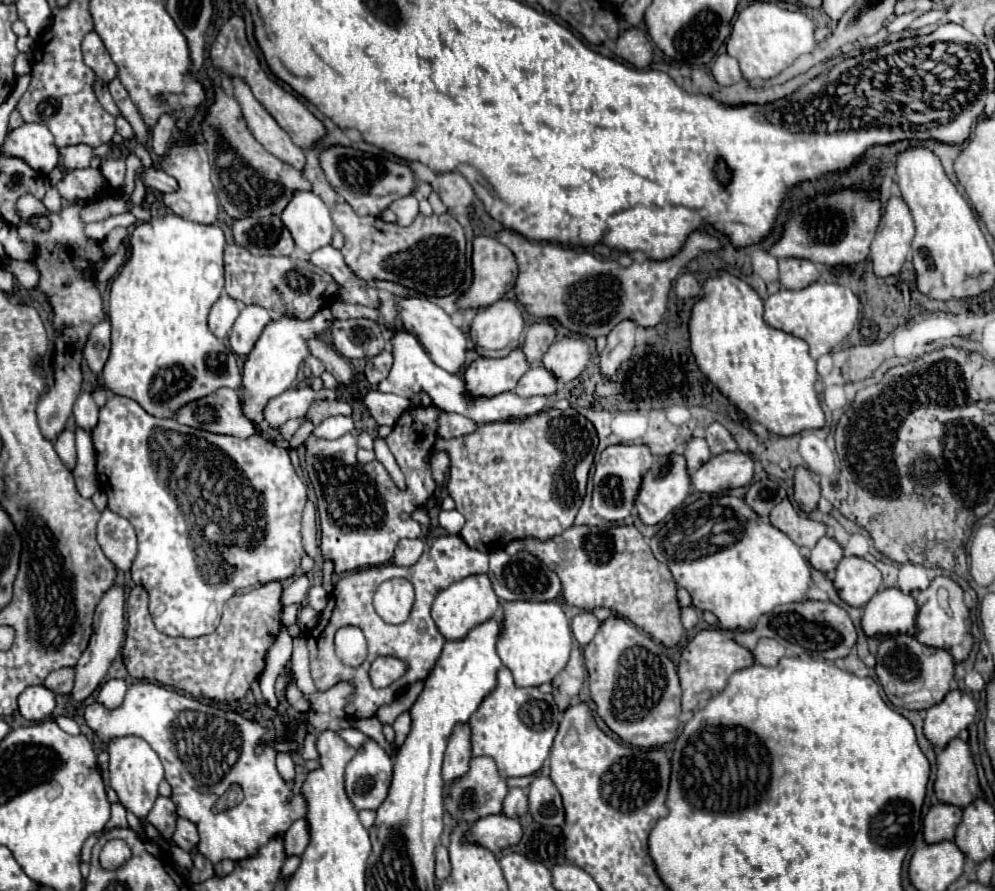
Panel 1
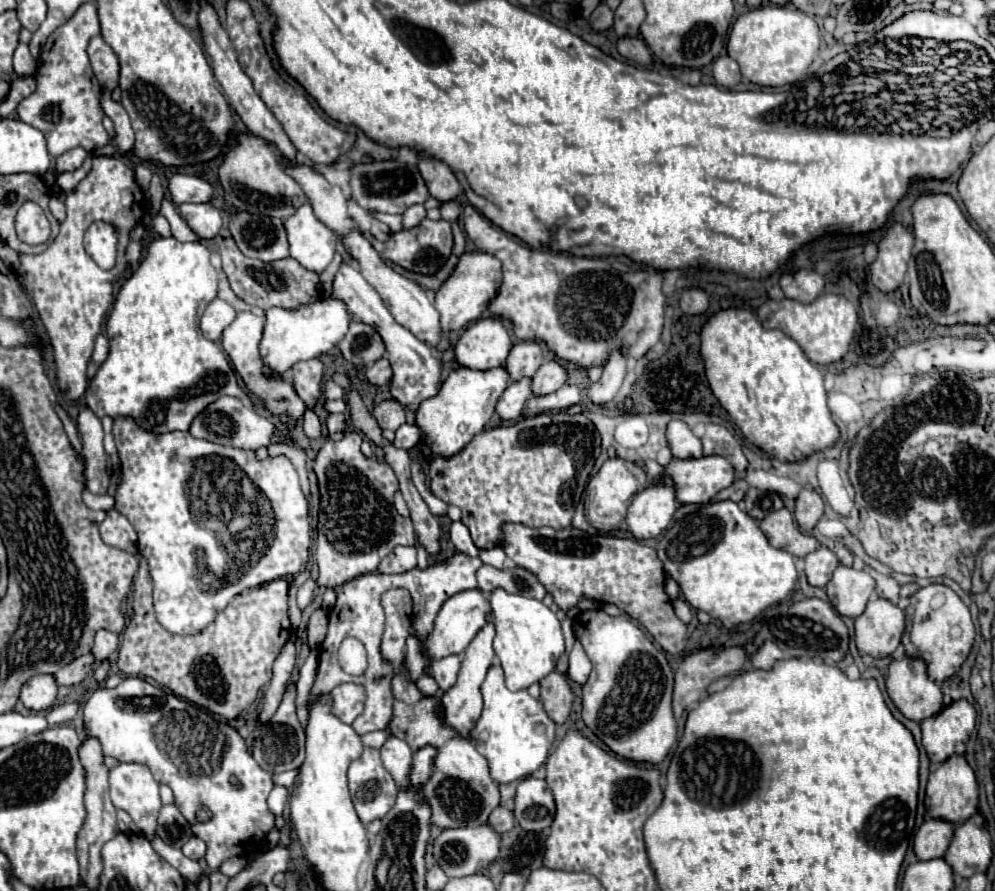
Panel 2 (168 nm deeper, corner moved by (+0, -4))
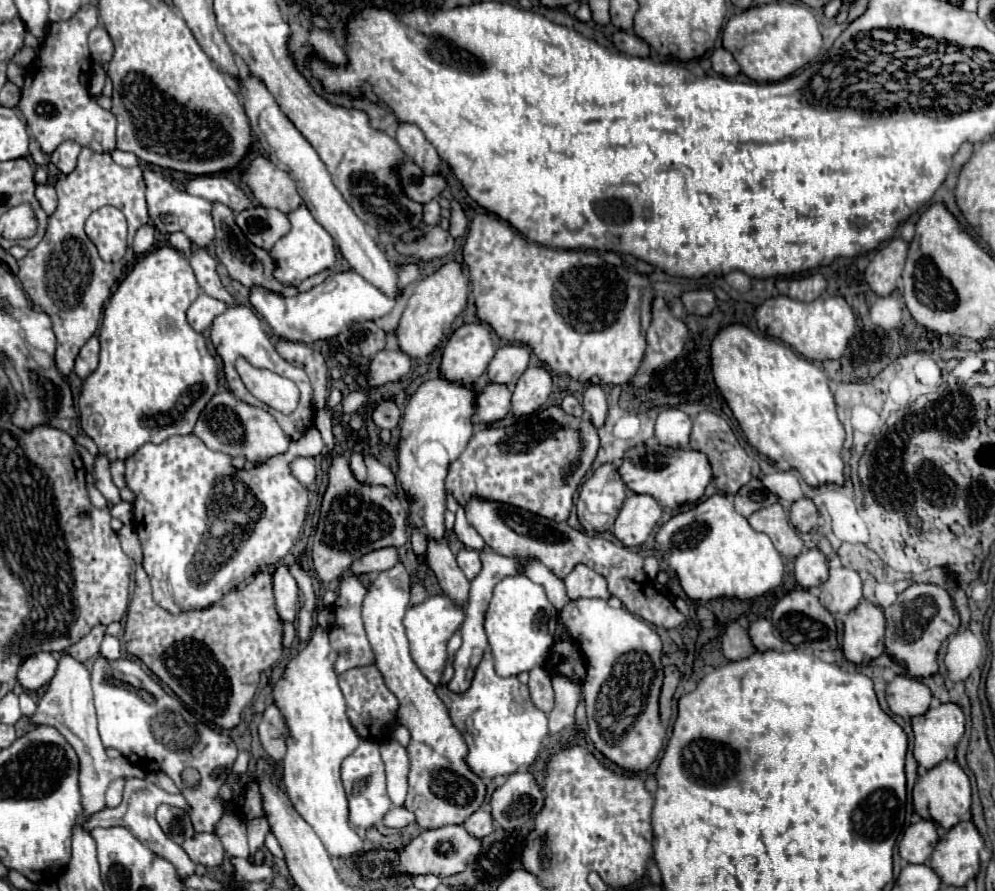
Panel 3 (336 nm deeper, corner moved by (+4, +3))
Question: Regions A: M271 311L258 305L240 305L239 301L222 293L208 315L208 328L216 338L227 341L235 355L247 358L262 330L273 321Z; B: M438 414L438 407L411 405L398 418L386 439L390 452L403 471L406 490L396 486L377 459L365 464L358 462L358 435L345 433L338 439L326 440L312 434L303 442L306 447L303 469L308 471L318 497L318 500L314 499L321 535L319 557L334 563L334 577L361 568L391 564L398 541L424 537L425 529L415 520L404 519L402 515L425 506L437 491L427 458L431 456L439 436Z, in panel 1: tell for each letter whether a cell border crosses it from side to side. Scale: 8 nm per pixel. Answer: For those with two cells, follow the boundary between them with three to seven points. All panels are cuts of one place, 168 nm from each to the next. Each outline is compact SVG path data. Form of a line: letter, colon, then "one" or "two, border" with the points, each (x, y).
A: two, border (242, 306), (229, 329), (226, 340)
B: one

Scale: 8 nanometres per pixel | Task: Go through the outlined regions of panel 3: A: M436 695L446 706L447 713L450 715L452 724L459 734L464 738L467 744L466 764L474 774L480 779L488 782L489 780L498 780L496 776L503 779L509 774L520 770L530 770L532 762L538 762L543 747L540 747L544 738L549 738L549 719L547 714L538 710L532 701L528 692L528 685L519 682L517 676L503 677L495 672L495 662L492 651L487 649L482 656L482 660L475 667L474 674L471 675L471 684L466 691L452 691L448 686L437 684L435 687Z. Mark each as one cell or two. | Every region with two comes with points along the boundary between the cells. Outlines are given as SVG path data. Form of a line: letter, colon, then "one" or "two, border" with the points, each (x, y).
A: one

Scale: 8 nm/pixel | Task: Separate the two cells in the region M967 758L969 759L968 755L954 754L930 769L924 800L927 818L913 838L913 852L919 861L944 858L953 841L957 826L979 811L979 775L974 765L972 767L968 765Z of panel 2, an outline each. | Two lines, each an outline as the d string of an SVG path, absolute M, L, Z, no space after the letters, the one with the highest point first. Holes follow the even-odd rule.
M954 754L930 769L924 800L927 817L959 825L979 811L979 775L974 765L972 767L968 765L967 758L969 759L968 755Z
M926 818L913 838L913 852L919 861L944 858L953 841L957 824L942 819Z

